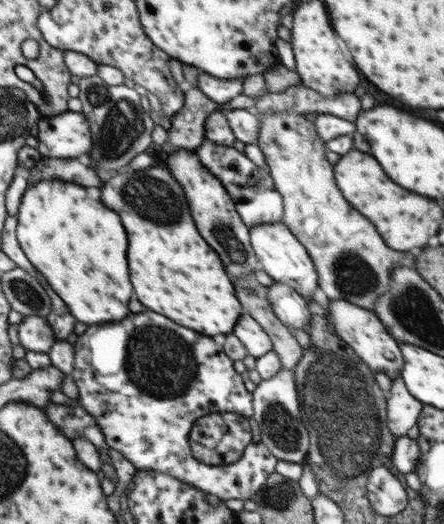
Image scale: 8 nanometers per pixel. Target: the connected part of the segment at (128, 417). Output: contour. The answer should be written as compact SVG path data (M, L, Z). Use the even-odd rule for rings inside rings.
M145 310L145 312L141 312L141 314L131 314L131 316L123 318L121 322L115 322L115 324L95 324L95 326L91 326L91 328L86 330L83 335L78 336L78 339L74 343L74 351L74 370L69 376L73 378L73 381L78 388L79 403L87 412L89 412L89 416L93 416L93 420L99 424L99 428L101 428L101 432L103 432L103 436L108 446L118 450L137 470L156 470L165 474L170 474L175 478L181 479L183 482L192 484L191 486L195 486L195 488L199 488L205 493L217 496L217 498L221 500L239 499L242 501L252 499L254 495L265 486L264 484L267 477L276 472L278 458L273 456L268 449L268 446L265 446L264 442L261 441L260 427L254 424L252 393L246 390L241 376L235 371L235 361L225 355L224 348L215 343L213 338L207 338L207 336L197 334L197 332L193 332L193 330L187 330L187 328L175 324L173 320L169 320L169 318L161 316L161 314L155 314L155 312L151 312L151 310ZM215 412L232 412L240 414L240 416L243 416L252 424L252 441L245 447L241 458L233 464L219 466L203 464L192 455L188 438L190 437L190 432L193 428L193 422L195 422L197 418L202 418L203 416L207 416L207 414L213 414Z

